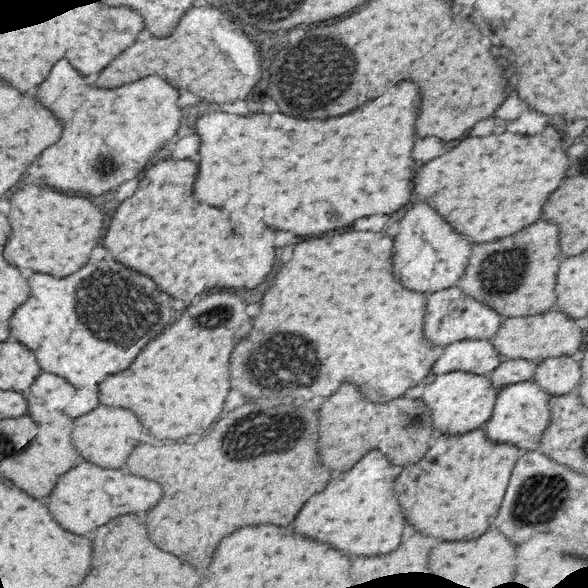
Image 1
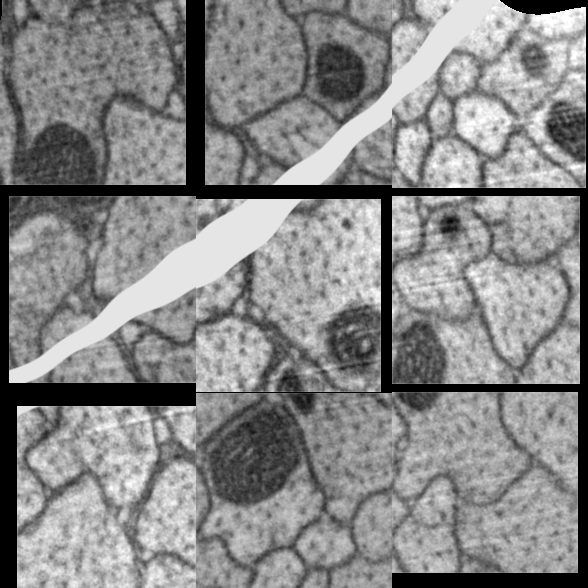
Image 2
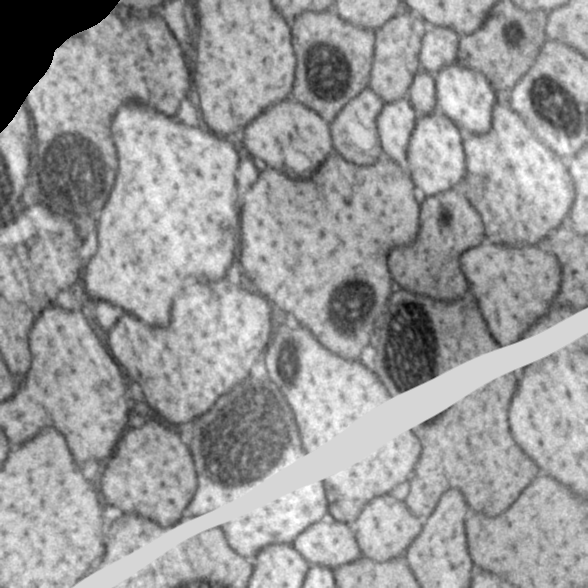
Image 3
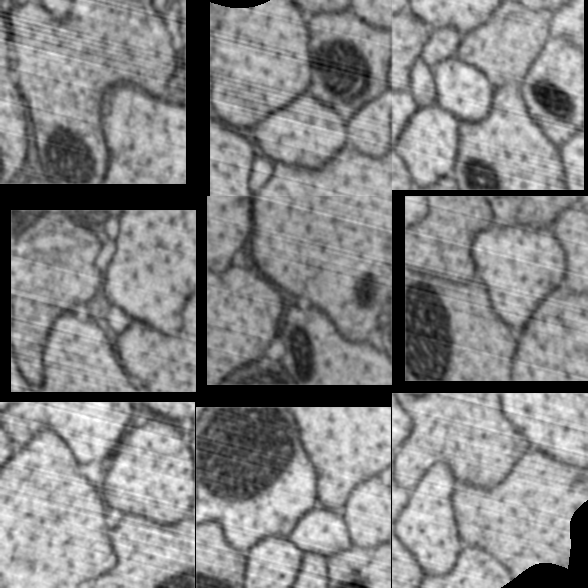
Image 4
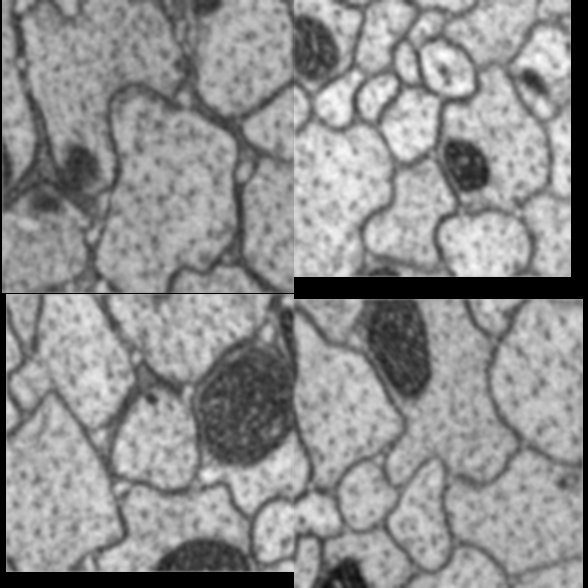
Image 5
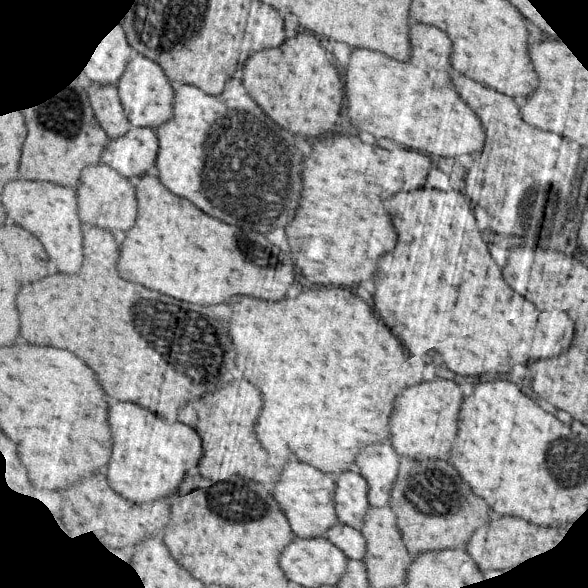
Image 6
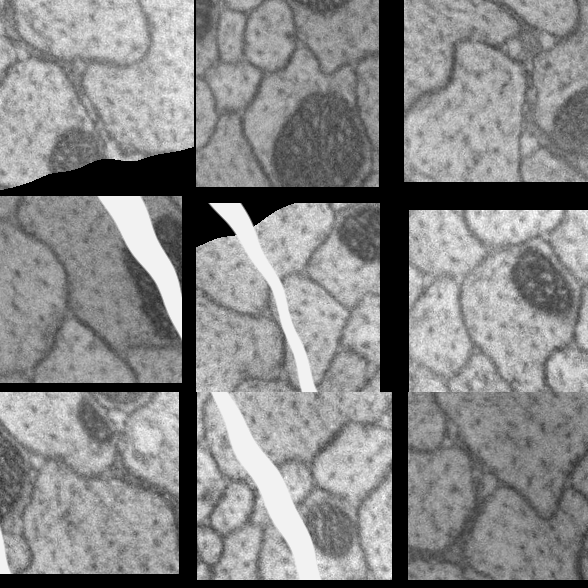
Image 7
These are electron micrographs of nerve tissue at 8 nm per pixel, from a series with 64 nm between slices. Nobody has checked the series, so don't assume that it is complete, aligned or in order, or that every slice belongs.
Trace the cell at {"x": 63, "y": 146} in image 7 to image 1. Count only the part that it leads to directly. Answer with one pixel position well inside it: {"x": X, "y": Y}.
{"x": 487, "y": 188}

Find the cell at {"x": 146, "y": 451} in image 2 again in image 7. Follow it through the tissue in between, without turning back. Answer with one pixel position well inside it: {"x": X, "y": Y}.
{"x": 536, "y": 559}

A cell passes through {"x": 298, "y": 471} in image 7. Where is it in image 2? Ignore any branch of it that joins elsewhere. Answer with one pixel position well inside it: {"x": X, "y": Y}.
{"x": 379, "y": 150}

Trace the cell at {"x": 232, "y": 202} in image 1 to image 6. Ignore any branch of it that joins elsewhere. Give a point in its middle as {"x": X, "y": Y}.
{"x": 452, "y": 308}

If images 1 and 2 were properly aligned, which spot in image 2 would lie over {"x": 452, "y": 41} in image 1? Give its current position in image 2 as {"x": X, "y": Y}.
{"x": 86, "y": 58}

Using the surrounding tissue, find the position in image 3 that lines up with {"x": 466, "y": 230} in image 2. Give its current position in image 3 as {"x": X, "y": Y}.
{"x": 464, "y": 223}

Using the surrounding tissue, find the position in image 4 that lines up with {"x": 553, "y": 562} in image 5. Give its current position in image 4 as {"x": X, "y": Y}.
{"x": 558, "y": 558}

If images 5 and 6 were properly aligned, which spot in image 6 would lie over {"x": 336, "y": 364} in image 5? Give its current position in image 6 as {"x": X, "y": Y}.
{"x": 206, "y": 278}

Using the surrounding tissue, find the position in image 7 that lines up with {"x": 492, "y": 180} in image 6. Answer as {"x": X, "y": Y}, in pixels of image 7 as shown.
{"x": 557, "y": 64}

